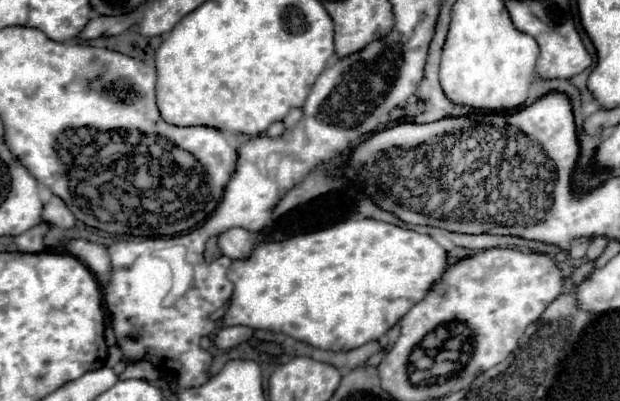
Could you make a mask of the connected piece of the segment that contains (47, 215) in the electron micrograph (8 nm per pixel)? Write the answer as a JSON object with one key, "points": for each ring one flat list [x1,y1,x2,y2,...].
{"points":[[52,197,46,205,44,205,44,213,42,213,44,221,48,221,50,225,56,225,60,229,72,229,76,219,72,215,72,211,66,207,66,203,60,197]]}

